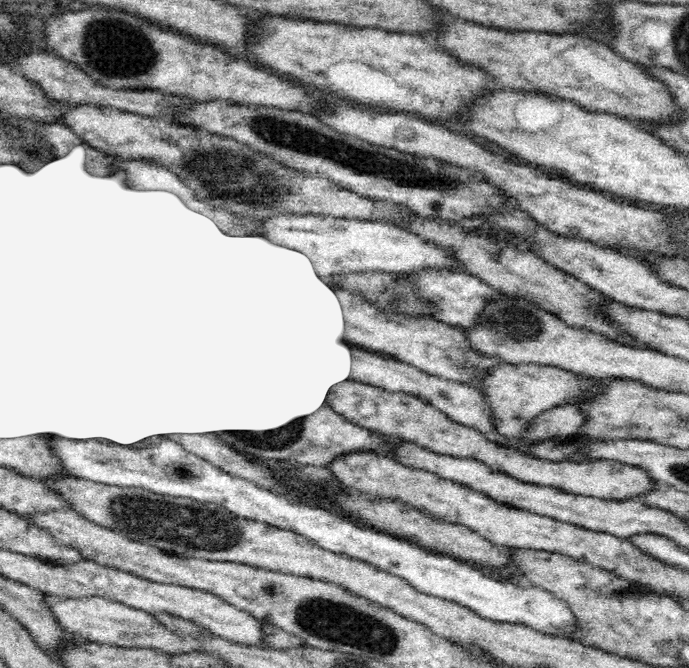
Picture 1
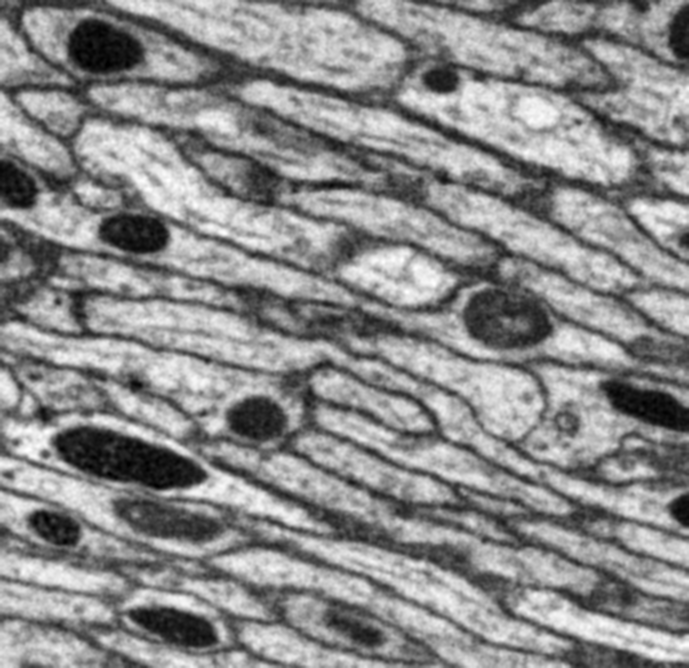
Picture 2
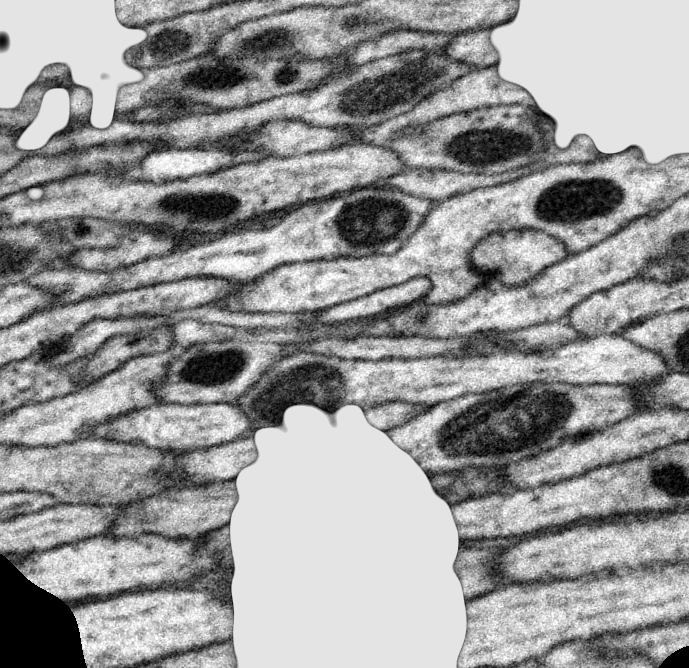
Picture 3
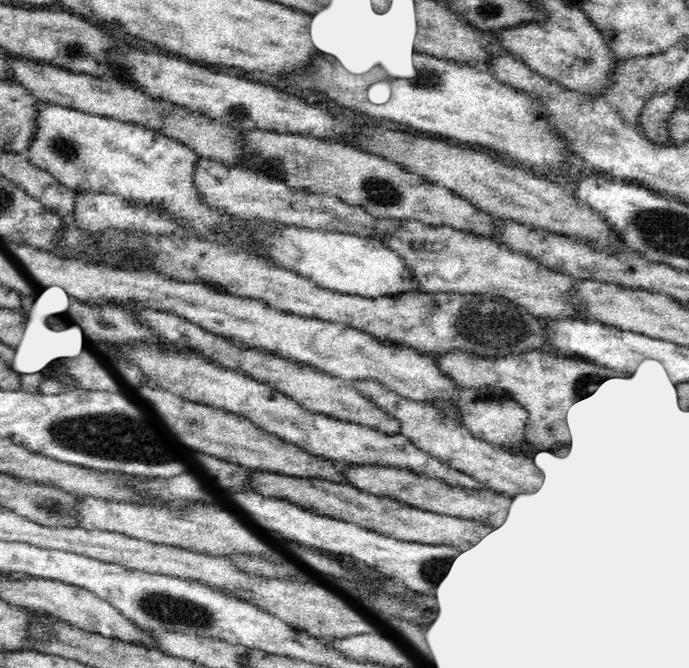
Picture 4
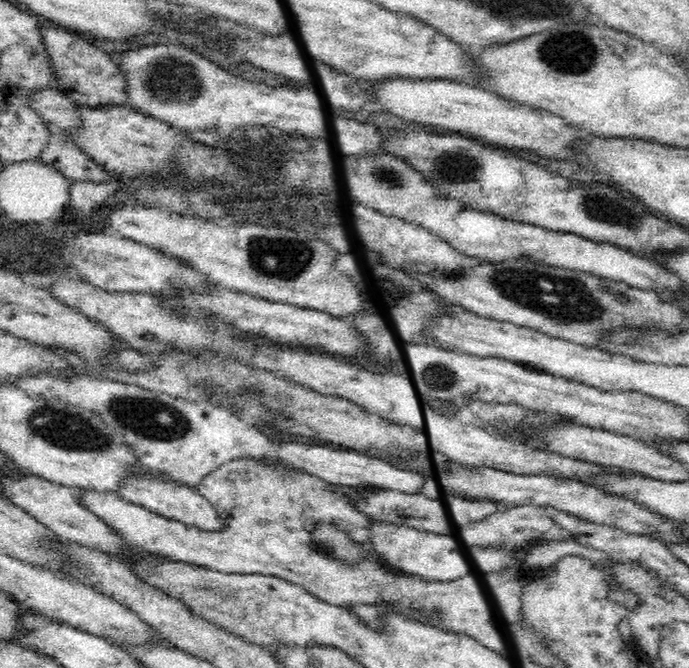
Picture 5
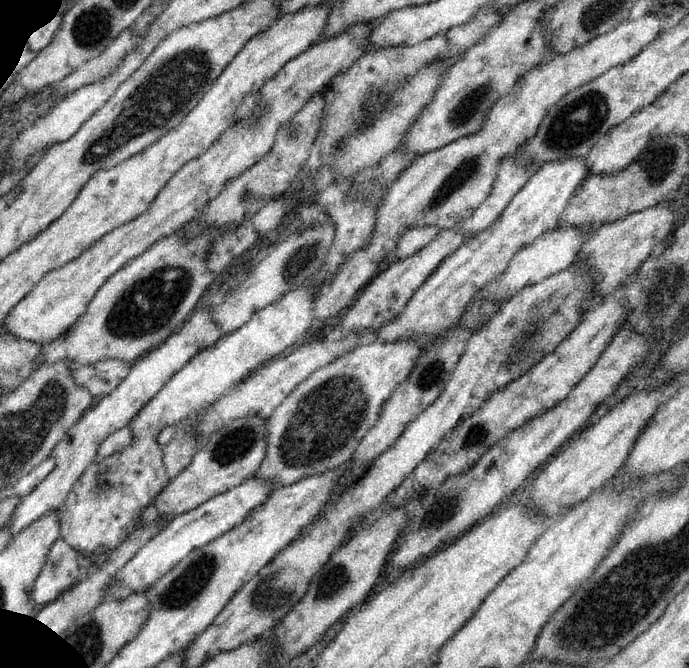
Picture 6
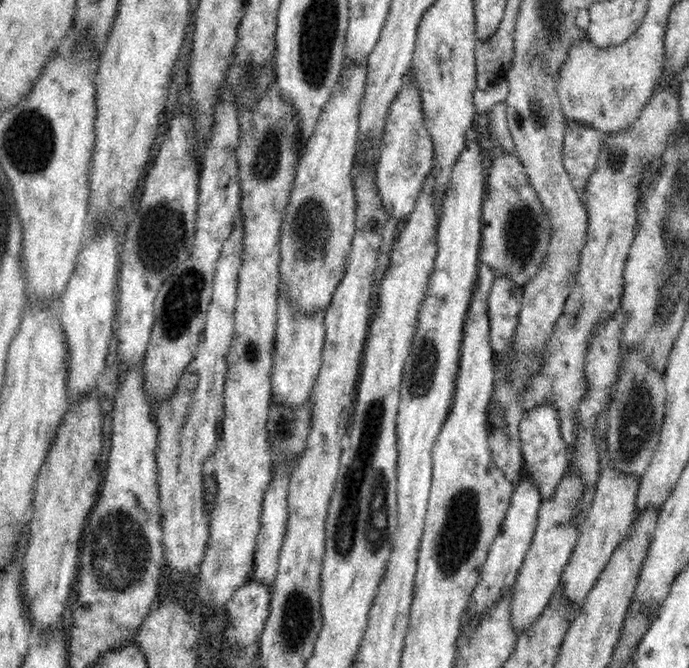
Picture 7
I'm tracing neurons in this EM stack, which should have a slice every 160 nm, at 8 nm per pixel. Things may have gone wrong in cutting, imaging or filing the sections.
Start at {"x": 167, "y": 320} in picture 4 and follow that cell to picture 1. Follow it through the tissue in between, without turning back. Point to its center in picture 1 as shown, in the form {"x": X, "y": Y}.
{"x": 413, "y": 418}

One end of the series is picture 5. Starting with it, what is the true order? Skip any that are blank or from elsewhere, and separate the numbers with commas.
5, 7, 6, 3, 1, 2, 4

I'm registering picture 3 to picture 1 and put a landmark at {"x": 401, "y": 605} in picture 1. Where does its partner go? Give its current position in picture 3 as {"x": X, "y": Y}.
{"x": 164, "y": 124}

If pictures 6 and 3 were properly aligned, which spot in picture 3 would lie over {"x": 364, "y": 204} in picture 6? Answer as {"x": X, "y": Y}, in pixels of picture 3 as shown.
{"x": 427, "y": 232}

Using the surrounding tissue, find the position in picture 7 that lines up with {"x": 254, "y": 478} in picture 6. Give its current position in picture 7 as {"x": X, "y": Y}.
{"x": 329, "y": 164}

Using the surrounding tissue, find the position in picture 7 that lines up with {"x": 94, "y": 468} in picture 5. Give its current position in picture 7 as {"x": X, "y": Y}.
{"x": 511, "y": 575}

